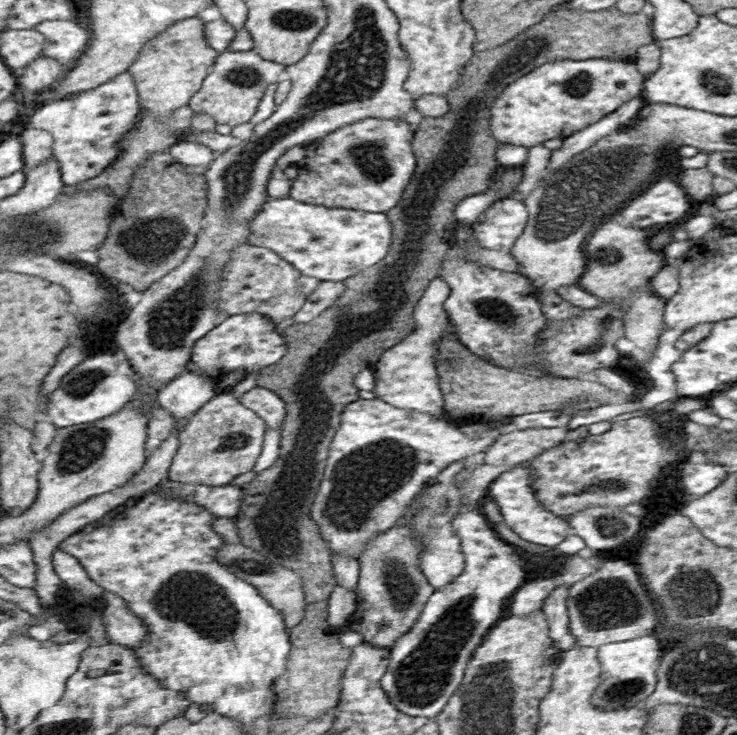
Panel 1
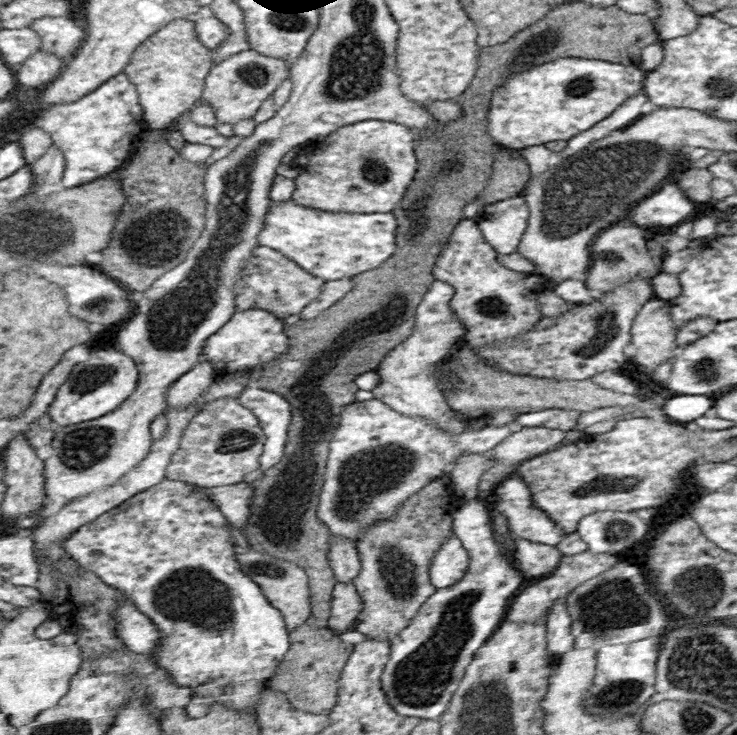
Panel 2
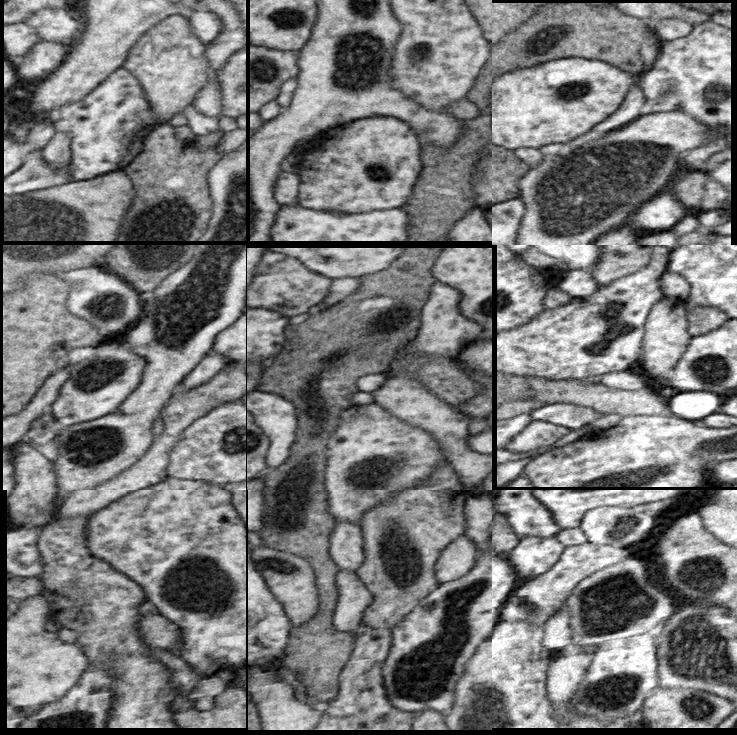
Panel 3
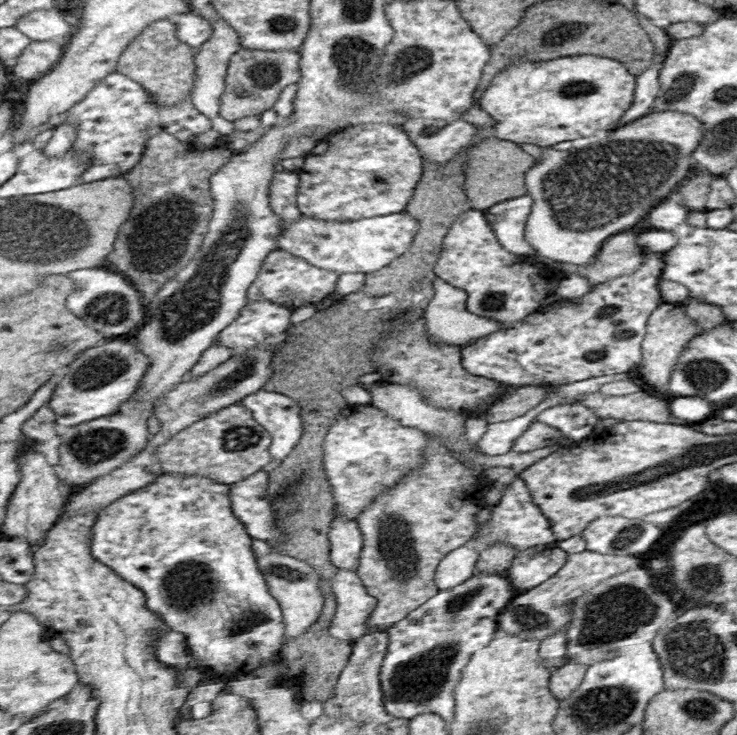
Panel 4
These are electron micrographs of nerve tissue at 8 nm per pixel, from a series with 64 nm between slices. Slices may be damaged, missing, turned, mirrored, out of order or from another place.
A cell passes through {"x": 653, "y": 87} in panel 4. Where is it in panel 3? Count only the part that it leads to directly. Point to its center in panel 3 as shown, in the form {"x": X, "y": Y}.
{"x": 630, "y": 111}

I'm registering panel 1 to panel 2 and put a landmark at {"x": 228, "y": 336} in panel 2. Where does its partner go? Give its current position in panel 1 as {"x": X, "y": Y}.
{"x": 228, "y": 336}

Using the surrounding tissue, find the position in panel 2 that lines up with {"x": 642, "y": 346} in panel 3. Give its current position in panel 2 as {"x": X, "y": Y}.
{"x": 637, "y": 350}

